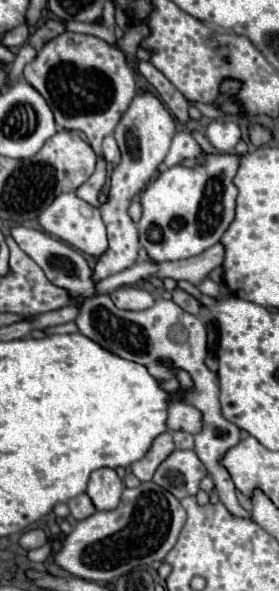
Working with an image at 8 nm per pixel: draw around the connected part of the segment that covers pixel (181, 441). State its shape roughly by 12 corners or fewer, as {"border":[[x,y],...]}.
{"border":[[183,430],[173,432],[177,450],[191,450],[193,436]]}

